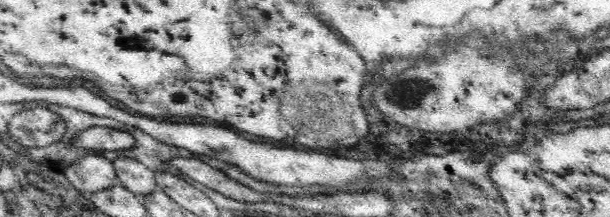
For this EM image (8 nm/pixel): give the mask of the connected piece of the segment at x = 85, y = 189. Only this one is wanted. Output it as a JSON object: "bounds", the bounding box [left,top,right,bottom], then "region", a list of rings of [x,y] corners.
{"bounds":[64,153,119,198],"region":[[[97,153],[71,163],[64,172],[70,184],[88,198],[94,193],[110,189],[119,181],[115,165]]]}

